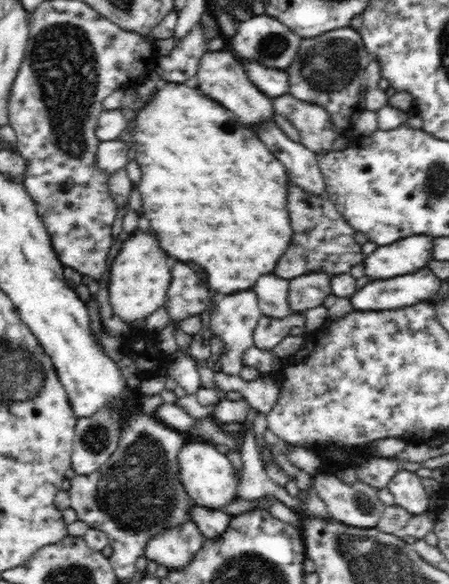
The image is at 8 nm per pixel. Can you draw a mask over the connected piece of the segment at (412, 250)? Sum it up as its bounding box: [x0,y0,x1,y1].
[363,235,433,281]

